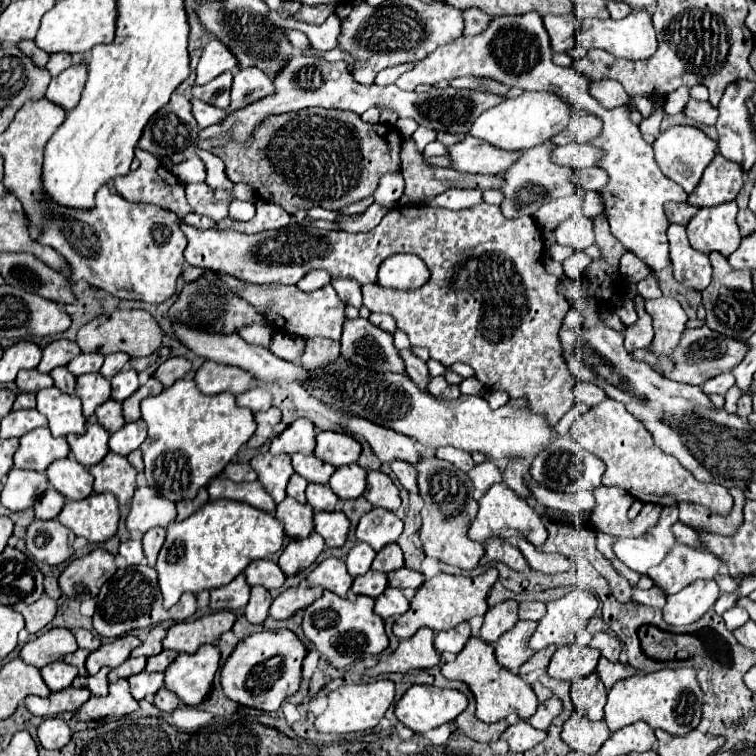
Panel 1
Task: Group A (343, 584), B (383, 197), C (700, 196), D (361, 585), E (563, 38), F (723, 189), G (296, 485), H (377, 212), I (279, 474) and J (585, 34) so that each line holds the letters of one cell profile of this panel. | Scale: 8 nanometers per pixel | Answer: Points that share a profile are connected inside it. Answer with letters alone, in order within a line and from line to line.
A
B
C F
D
E
G
H
I
J

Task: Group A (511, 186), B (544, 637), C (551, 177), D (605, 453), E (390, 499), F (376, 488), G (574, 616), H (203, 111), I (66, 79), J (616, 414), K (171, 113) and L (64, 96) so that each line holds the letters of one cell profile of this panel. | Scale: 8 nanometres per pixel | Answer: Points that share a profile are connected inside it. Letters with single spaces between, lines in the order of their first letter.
A C
B G
D J
E F
H
I L
K

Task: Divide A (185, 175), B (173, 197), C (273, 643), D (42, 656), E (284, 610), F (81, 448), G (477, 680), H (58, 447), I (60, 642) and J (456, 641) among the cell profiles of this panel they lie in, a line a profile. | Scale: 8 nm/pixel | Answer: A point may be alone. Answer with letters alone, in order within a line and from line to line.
A
B
C
D I
E
F
G
H
J

